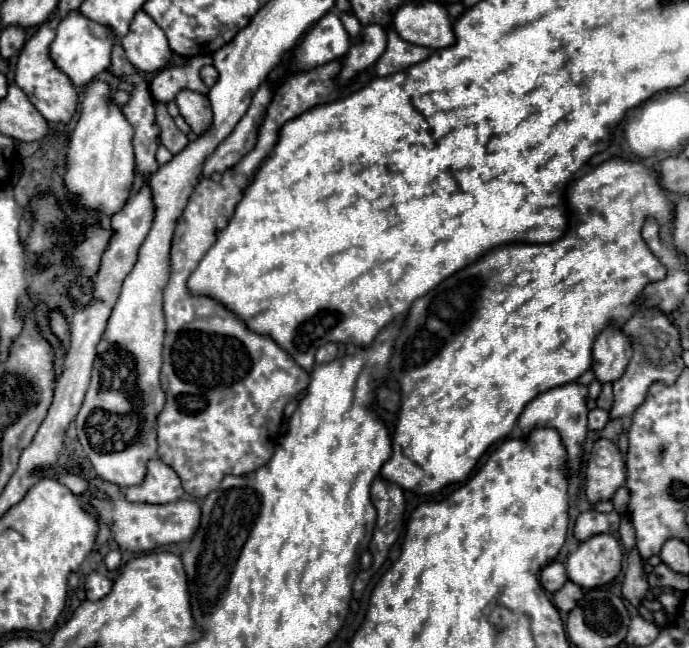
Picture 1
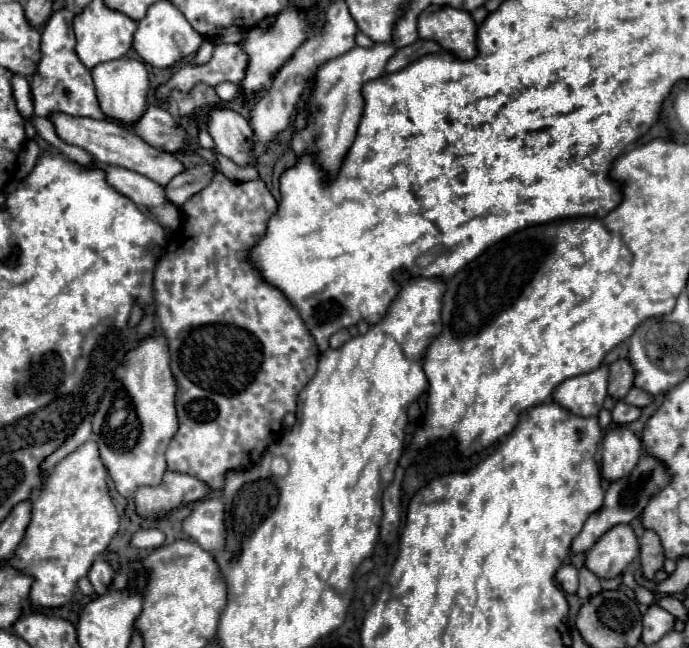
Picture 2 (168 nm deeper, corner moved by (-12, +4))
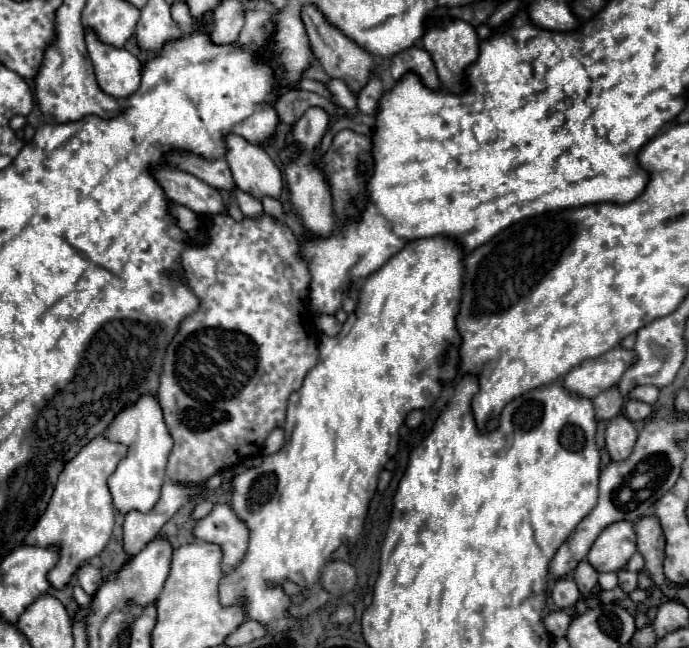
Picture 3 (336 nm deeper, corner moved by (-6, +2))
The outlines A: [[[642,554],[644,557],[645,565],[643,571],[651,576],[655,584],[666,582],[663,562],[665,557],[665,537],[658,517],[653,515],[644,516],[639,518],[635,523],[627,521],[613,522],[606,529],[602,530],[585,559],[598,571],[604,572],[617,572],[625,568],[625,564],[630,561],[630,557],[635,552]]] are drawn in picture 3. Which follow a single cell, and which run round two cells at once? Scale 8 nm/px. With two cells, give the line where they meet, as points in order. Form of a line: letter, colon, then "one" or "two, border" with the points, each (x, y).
A: two, border (633, 523), (636, 537), (637, 550)

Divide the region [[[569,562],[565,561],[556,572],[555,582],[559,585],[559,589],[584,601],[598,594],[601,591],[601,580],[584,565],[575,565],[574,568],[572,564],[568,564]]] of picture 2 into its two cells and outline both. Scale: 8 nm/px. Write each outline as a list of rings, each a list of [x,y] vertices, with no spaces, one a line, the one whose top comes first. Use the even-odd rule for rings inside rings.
[[[565,561],[563,565],[558,568],[555,575],[555,582],[559,585],[559,589],[563,590],[565,594],[576,595],[579,586],[579,569],[578,566],[568,564],[570,561]]]
[[[584,565],[578,566],[579,569],[579,586],[576,592],[578,598],[584,601],[590,599],[601,591],[601,580],[598,579],[588,568]]]

